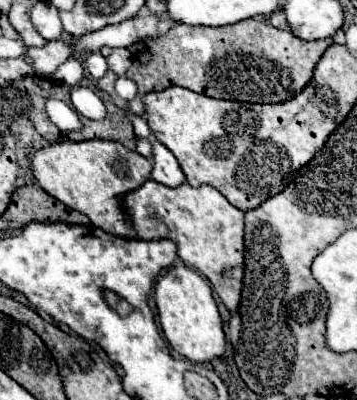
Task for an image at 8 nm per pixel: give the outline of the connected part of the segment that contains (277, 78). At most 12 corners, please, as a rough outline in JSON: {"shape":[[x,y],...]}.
{"shape":[[263,17],[175,25],[97,87],[143,115],[179,85],[215,99],[281,103],[333,39],[303,41]]}

